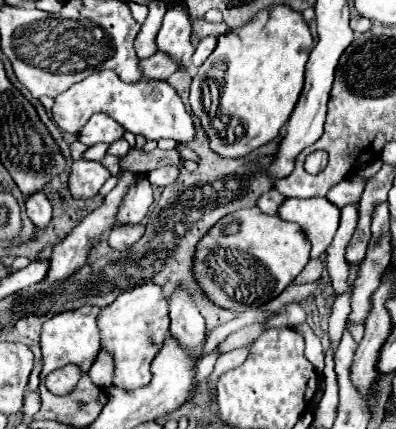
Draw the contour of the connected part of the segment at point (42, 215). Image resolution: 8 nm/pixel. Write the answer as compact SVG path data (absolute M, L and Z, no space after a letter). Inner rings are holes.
M42 191L26 199L26 213L30 221L40 229L46 229L52 223L52 205Z

